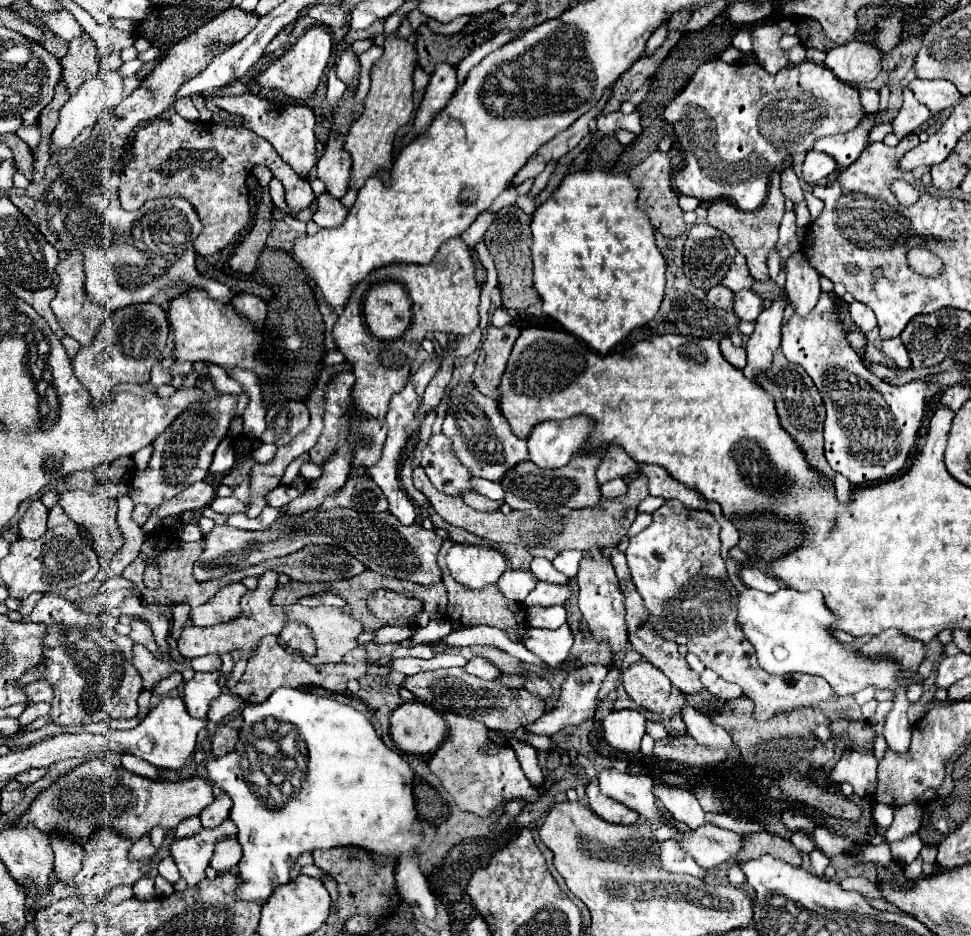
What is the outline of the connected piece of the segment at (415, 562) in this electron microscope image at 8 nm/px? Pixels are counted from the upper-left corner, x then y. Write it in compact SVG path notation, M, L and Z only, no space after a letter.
M330 509L330 511L308 511L300 517L280 515L274 525L266 531L244 531L228 525L216 525L204 537L204 551L194 565L196 581L208 581L224 577L234 569L258 565L266 559L290 555L310 543L328 543L344 547L368 569L378 571L386 577L398 577L420 585L430 585L442 579L436 565L436 553L442 543L434 543L434 531L424 529L418 523L402 525L392 513L358 513L354 509Z

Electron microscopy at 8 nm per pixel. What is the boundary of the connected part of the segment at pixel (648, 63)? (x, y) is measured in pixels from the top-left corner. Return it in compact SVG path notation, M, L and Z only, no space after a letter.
M678 29L668 31L666 41L650 57L642 57L640 61L636 61L636 65L632 65L632 69L628 69L628 73L624 73L624 77L620 77L620 81L616 81L616 85L612 85L612 97L606 101L604 111L606 113L616 111L622 101L628 101L630 95L656 71L660 61L670 53L670 49L676 45L676 41L680 37L682 37L682 31L678 31Z

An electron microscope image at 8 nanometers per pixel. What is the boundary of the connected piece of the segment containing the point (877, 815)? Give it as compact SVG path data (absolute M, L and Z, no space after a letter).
M876 803L874 809L872 809L872 815L874 815L874 821L880 825L880 827L890 827L892 823L892 815L894 815L894 807L888 807L888 805L880 805Z

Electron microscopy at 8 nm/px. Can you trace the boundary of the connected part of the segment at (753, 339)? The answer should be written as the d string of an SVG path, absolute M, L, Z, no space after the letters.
M780 289L780 297L772 301L768 309L760 313L756 319L756 329L750 335L748 341L748 365L744 367L746 377L756 377L758 373L766 371L772 363L772 353L780 347L780 327L782 327L782 315L788 305L786 289Z

